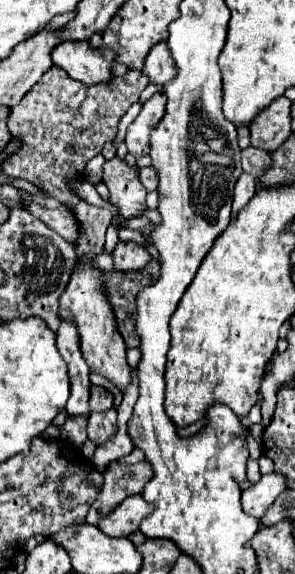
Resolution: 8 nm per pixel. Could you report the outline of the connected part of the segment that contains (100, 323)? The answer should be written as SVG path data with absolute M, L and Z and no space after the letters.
M84 267L82 271L74 271L66 291L60 297L60 317L70 317L78 325L78 333L82 337L82 353L90 371L104 375L112 385L124 391L130 385L130 367L126 363L126 345L122 335L118 333L114 311L110 309L106 297L102 297L102 271L96 267Z

